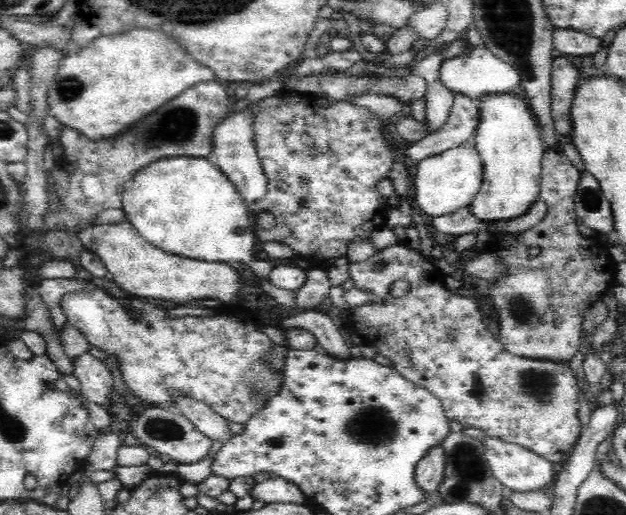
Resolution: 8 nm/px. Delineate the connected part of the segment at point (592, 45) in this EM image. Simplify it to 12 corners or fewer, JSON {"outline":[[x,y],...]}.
{"outline":[[554,29],[555,54],[594,55],[603,39],[573,29]]}

